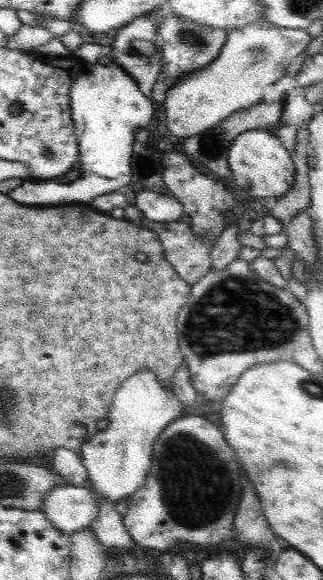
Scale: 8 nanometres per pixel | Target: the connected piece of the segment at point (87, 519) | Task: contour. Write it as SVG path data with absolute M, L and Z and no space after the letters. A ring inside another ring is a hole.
M64 485L47 494L42 511L61 533L71 535L89 528L99 506L90 489Z

